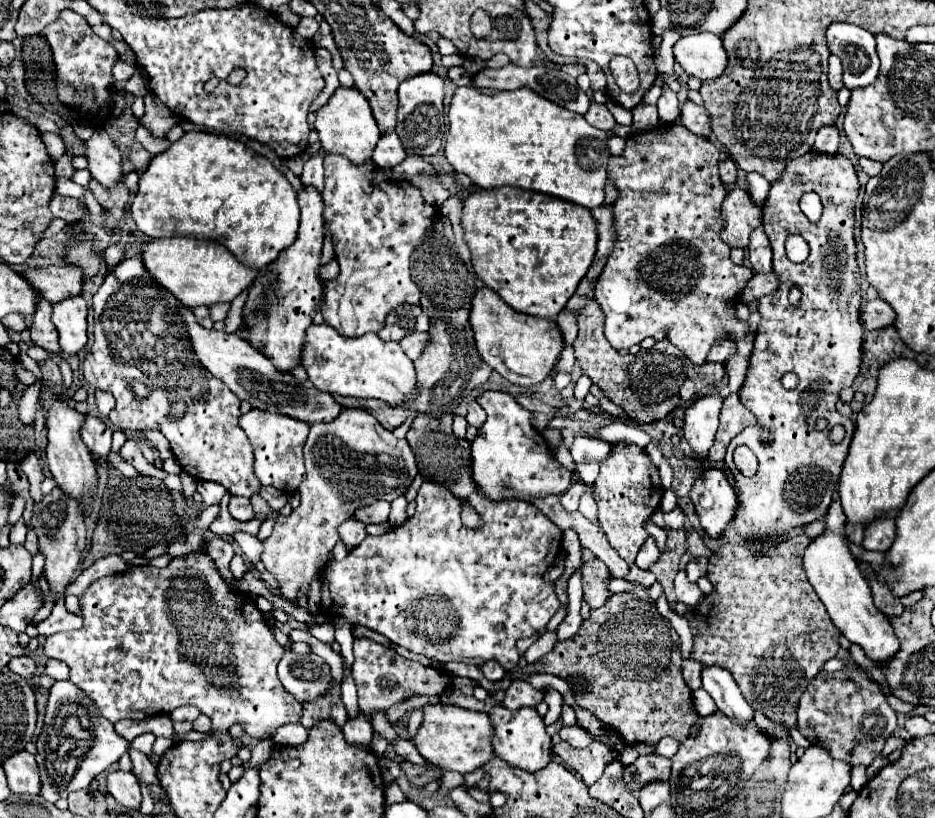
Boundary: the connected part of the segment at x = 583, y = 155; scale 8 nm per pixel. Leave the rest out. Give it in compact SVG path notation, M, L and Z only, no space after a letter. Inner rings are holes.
M457 87L449 109L449 135L445 141L445 157L457 173L465 173L471 183L481 189L511 185L547 193L593 209L605 201L605 169L611 157L607 139L607 133L589 125L583 115L575 115L551 103L549 99L543 99L529 87L499 91L497 95L483 95L475 87Z

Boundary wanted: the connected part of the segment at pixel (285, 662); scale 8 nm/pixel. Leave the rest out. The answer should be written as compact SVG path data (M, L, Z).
M287 651L277 671L283 687L301 703L319 699L333 687L331 667L315 653L299 655Z

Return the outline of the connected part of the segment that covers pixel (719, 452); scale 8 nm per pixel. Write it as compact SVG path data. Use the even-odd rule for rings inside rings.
M731 393L725 401L723 401L723 409L719 415L719 429L715 435L715 443L707 455L709 463L707 467L723 467L723 457L725 457L725 449L729 445L729 441L741 433L745 427L755 425L755 415L751 415L751 411L747 411L747 407L743 407L743 403L739 401L737 393Z

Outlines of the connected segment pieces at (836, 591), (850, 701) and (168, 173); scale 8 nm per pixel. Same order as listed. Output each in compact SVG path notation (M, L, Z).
M833 499L833 503L827 507L827 511L823 515L823 523L825 523L823 533L817 535L805 547L803 569L807 573L807 579L811 581L819 599L827 607L831 621L841 629L841 633L851 643L861 645L869 659L885 661L899 651L899 641L893 633L889 619L873 605L873 597L871 597L867 579L861 575L857 561L853 559L853 553L849 549L849 537L845 531L847 521L845 521L839 499Z
M853 667L835 673L821 671L811 679L797 707L797 729L817 747L825 747L833 759L869 767L883 751L885 741L897 727L897 715L881 689Z
M189 131L179 141L159 155L155 155L147 171L139 179L139 191L131 203L131 217L137 229L151 237L199 237L223 239L223 245L247 267L265 267L279 251L295 241L299 227L297 193L291 189L283 173L279 173L269 159L245 147L241 141L209 131Z

